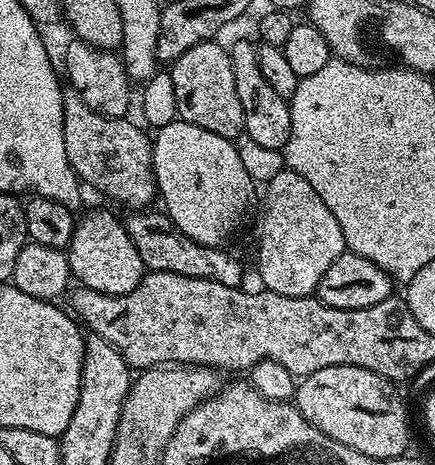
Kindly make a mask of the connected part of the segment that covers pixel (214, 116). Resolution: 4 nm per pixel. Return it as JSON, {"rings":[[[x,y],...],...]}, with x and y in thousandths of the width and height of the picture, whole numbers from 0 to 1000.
{"rings":[[[462,90],[432,103],[430,112],[395,131],[386,157],[402,181],[409,256],[540,301],[563,286],[559,224],[549,224],[549,198],[540,198],[540,155],[531,146],[524,105],[501,90]]]}

